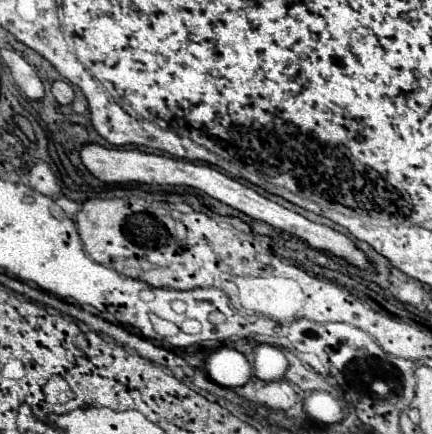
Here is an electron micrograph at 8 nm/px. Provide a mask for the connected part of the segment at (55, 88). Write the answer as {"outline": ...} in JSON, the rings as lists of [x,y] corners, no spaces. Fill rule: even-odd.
{"outline":[[[56,80],[56,82],[52,84],[52,94],[54,94],[54,98],[58,100],[58,104],[70,104],[72,98],[74,98],[72,86],[70,86],[68,82],[64,82],[64,80]]]}

